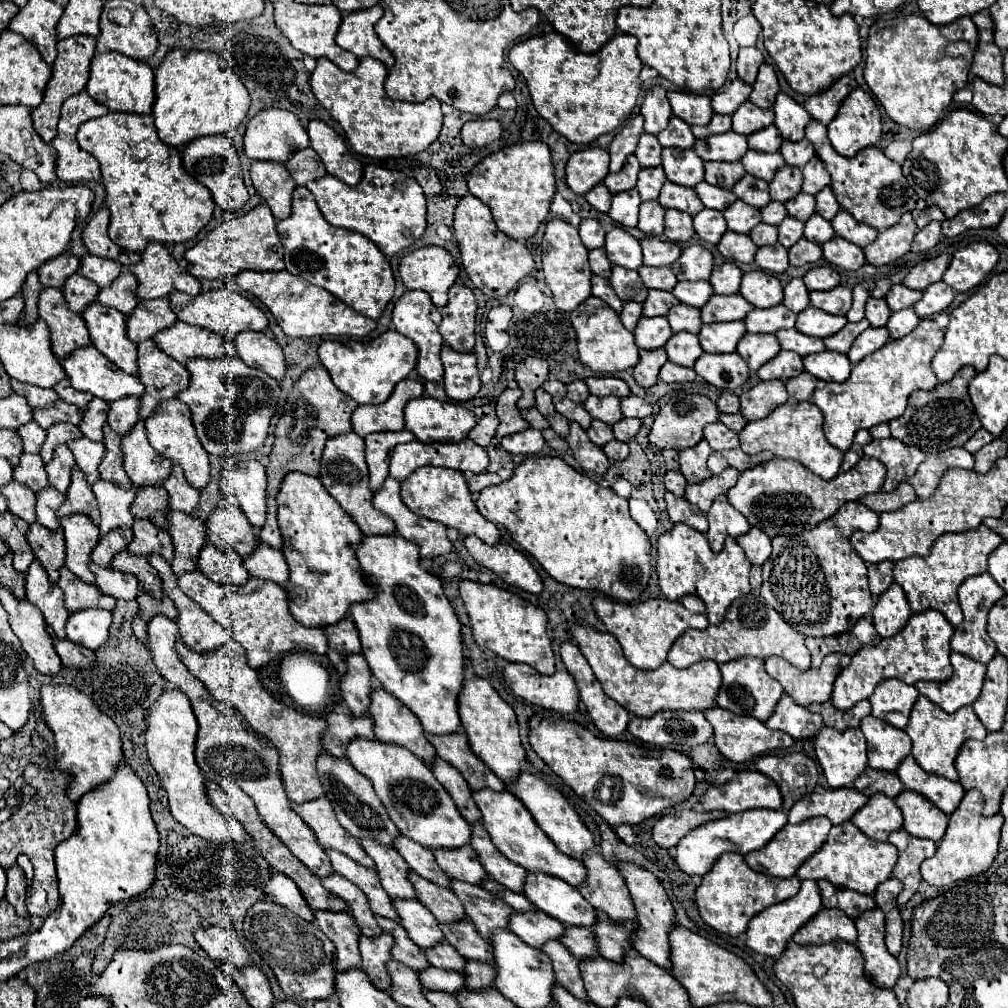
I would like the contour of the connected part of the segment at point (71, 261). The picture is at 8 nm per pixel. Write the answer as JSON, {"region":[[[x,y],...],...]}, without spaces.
{"region":[[[62,253],[60,257],[44,263],[44,267],[38,269],[38,277],[42,287],[56,287],[60,289],[64,285],[64,281],[74,275],[80,267],[80,259],[70,255],[70,253]]]}

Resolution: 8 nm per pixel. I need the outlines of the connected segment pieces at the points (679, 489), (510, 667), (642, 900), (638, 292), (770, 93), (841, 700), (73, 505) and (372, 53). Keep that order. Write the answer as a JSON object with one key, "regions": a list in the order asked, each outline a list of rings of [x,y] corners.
{"regions":[[[[668,471],[664,475],[664,485],[668,491],[672,491],[676,497],[684,497],[684,489],[686,489],[686,479],[682,477],[680,471]]],[[[508,663],[502,677],[518,697],[532,705],[558,713],[574,713],[578,709],[578,687],[566,669],[554,675],[540,675],[530,665]]],[[[618,863],[618,869],[620,873],[624,875],[626,879],[626,885],[630,889],[630,895],[632,895],[632,901],[636,905],[636,911],[638,911],[638,931],[634,935],[634,949],[650,959],[652,963],[664,967],[664,969],[672,969],[672,963],[670,963],[670,929],[676,925],[674,921],[674,905],[672,901],[668,899],[664,887],[660,885],[660,881],[654,877],[652,871],[644,869],[644,867],[638,867],[634,863]]],[[[614,265],[612,275],[610,275],[610,285],[616,291],[616,295],[626,303],[626,301],[644,301],[648,295],[648,289],[644,287],[638,271]]],[[[762,65],[756,77],[756,83],[752,85],[752,93],[750,93],[750,101],[760,107],[760,109],[772,109],[774,105],[774,97],[778,93],[778,79],[776,73],[770,65]]],[[[928,609],[922,613],[914,613],[906,627],[888,639],[882,639],[878,645],[864,645],[854,657],[852,663],[836,677],[832,691],[832,705],[840,711],[850,709],[862,699],[868,699],[876,685],[884,679],[896,677],[904,683],[914,685],[916,681],[946,681],[952,675],[950,665],[950,637],[954,627],[944,619],[940,611]]],[[[78,467],[72,469],[72,483],[70,483],[68,493],[66,493],[66,501],[56,511],[56,515],[62,519],[62,517],[68,517],[68,515],[76,515],[76,513],[82,513],[82,515],[90,517],[94,521],[94,525],[100,523],[96,497],[92,493],[90,485],[84,479],[84,473]]],[[[380,5],[356,13],[348,13],[342,19],[342,25],[336,35],[336,43],[342,49],[354,53],[356,57],[380,59],[390,69],[394,65],[394,55],[388,51],[388,47],[380,41],[380,37],[374,31],[374,25],[378,23],[380,17],[382,17]]]]}

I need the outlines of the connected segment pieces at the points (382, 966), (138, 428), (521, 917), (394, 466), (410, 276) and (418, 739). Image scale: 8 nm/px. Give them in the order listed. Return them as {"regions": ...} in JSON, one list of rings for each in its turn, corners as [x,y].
{"regions":[[[[382,933],[380,937],[360,937],[360,953],[362,953],[362,969],[374,983],[374,987],[388,991],[390,979],[388,979],[388,961],[392,961],[392,935]]],[[[138,421],[134,429],[122,437],[122,449],[124,471],[132,479],[134,487],[162,485],[172,471],[172,463],[150,447],[146,439],[144,421]]],[[[526,911],[526,913],[512,913],[510,917],[510,931],[516,933],[524,943],[530,947],[542,947],[550,939],[560,939],[566,931],[564,925],[560,925],[550,915],[544,915],[542,911]]],[[[464,439],[460,443],[422,443],[422,441],[410,441],[400,447],[394,447],[390,457],[390,475],[396,481],[404,481],[408,475],[412,475],[418,467],[434,465],[434,467],[448,467],[456,471],[472,471],[472,473],[484,473],[488,467],[488,453],[486,449],[478,447],[474,441]]],[[[422,247],[422,249],[416,249],[408,255],[404,255],[398,265],[398,271],[400,271],[400,277],[406,285],[406,289],[426,291],[432,297],[432,303],[436,307],[444,307],[444,303],[448,303],[448,289],[452,287],[452,283],[458,277],[458,265],[454,263],[452,255],[442,247]]],[[[380,687],[372,691],[370,715],[374,719],[374,733],[378,741],[406,747],[426,765],[436,759],[436,749],[428,743],[416,715],[412,715],[408,707],[404,707],[396,697],[384,693]]]]}

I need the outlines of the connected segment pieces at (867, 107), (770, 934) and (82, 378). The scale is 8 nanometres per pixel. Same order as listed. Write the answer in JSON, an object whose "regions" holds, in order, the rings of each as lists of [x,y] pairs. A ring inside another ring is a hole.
{"regions":[[[[856,87],[838,107],[836,117],[828,125],[828,137],[832,147],[844,155],[852,157],[860,149],[874,145],[882,135],[880,111],[874,99]]],[[[812,879],[802,881],[802,887],[800,887],[798,895],[794,895],[792,899],[786,899],[784,903],[766,907],[762,913],[752,917],[752,921],[750,921],[748,929],[746,929],[748,947],[754,949],[756,953],[762,953],[762,955],[778,959],[784,953],[784,949],[786,949],[788,941],[792,939],[792,935],[802,925],[806,925],[820,911],[820,907],[822,907],[822,899],[820,899],[820,889],[816,887],[816,881],[812,881]]],[[[84,347],[84,349],[72,351],[72,355],[68,355],[62,361],[62,367],[64,367],[66,375],[70,377],[70,383],[72,383],[74,389],[92,393],[94,397],[100,397],[108,403],[122,399],[122,397],[128,397],[128,395],[142,397],[144,391],[146,391],[146,387],[140,383],[138,377],[132,377],[132,375],[116,369],[116,365],[110,359],[106,359],[104,355],[100,355],[100,351],[96,351],[96,347]]]]}

